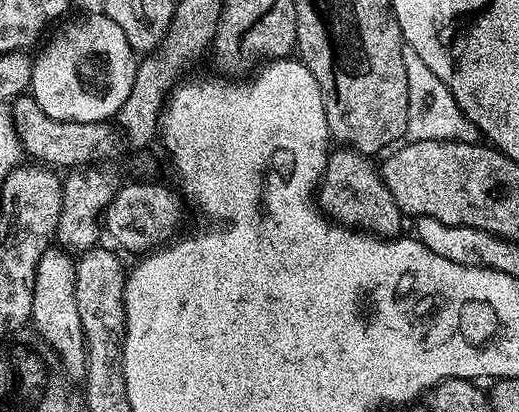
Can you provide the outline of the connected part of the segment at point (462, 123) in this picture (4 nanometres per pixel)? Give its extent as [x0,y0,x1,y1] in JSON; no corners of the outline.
[404,48,480,142]

